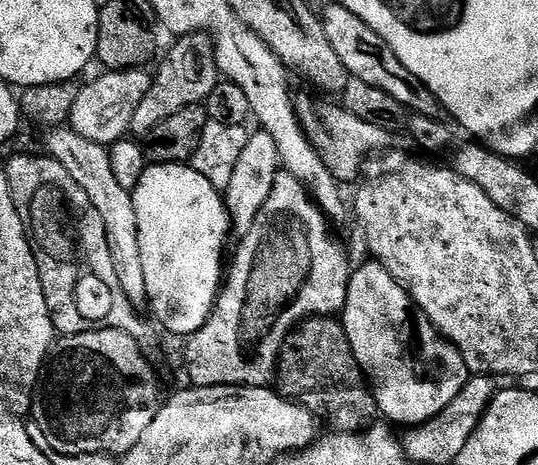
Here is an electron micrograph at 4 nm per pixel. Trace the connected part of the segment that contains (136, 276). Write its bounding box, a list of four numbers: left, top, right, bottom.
[44,126,149,309]

